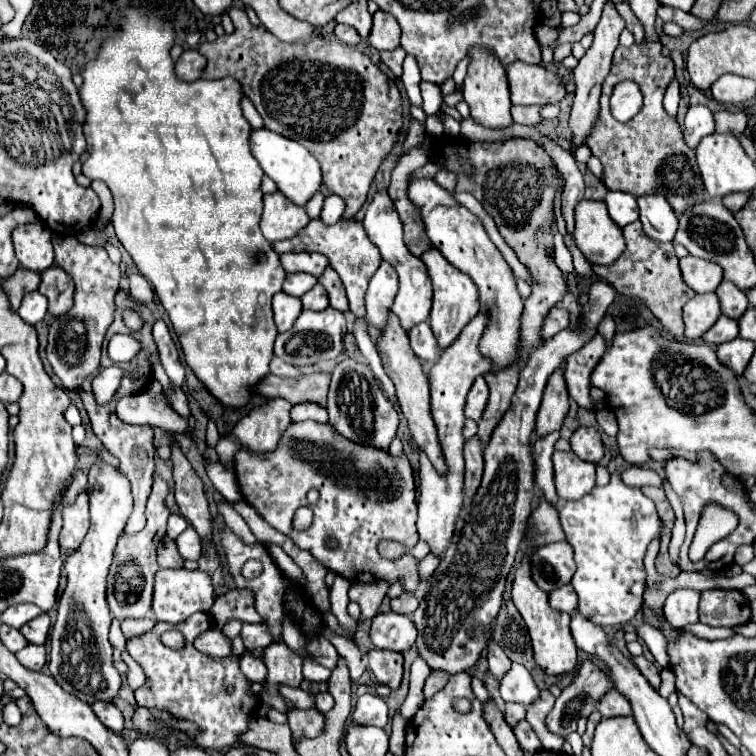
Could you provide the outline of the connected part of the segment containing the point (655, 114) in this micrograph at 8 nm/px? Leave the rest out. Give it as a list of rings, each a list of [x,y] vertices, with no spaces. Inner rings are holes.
[[[644,41],[634,43],[632,47],[618,47],[614,51],[614,61],[608,77],[602,85],[600,97],[600,117],[592,127],[592,133],[586,137],[586,145],[592,155],[602,161],[604,167],[604,185],[612,191],[628,191],[632,195],[660,193],[668,199],[676,213],[682,213],[688,205],[694,205],[704,199],[704,187],[698,173],[694,149],[690,149],[682,137],[682,131],[676,119],[668,117],[662,99],[668,85],[674,81],[674,63],[670,57],[664,57],[660,43]],[[632,79],[638,83],[644,95],[642,109],[626,123],[616,121],[610,115],[610,95],[616,83]]]

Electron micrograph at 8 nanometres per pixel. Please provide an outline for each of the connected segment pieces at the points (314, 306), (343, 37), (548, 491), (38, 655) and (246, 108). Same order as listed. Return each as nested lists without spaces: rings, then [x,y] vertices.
[[[316,283],[308,293],[304,293],[302,297],[302,307],[304,309],[310,309],[310,311],[322,311],[328,307],[328,295],[326,295],[326,289]]]
[[[336,25],[334,27],[334,35],[342,41],[342,43],[346,43],[346,45],[350,45],[350,47],[356,47],[362,39],[360,39],[360,35],[352,29],[352,27],[348,27],[348,25]]]
[[[560,431],[536,437],[534,439],[534,459],[536,459],[536,485],[542,489],[544,499],[550,501],[552,505],[558,505],[558,497],[554,491],[554,481],[552,481],[552,453],[556,439],[560,438]]]
[[[26,645],[24,649],[20,649],[20,653],[16,653],[16,657],[24,667],[32,671],[42,671],[46,663],[46,649],[40,645]]]
[[[248,97],[242,99],[242,111],[244,111],[244,117],[248,119],[248,123],[252,127],[262,127],[262,117],[260,117],[260,113],[256,111],[256,107],[252,105],[252,101]]]

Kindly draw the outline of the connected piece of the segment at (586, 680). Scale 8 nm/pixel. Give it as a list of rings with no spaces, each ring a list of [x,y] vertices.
[[[592,659],[580,663],[574,681],[562,689],[554,703],[554,709],[546,717],[550,731],[566,737],[576,729],[580,717],[588,717],[596,711],[600,697],[614,689],[612,679],[604,669],[598,669]]]

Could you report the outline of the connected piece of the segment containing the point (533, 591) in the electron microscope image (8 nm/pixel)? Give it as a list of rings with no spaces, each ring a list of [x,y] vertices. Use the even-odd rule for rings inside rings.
[[[530,549],[528,553],[524,553],[524,559],[520,563],[520,567],[516,569],[514,575],[514,583],[512,583],[512,601],[518,607],[530,639],[532,639],[532,649],[534,649],[534,659],[538,663],[538,667],[542,667],[548,675],[562,675],[568,671],[576,669],[578,663],[578,649],[576,649],[576,641],[572,641],[572,633],[568,629],[570,625],[570,615],[568,613],[560,613],[556,609],[552,609],[548,605],[548,593],[542,591],[536,581],[532,581],[532,553],[534,549]]]

